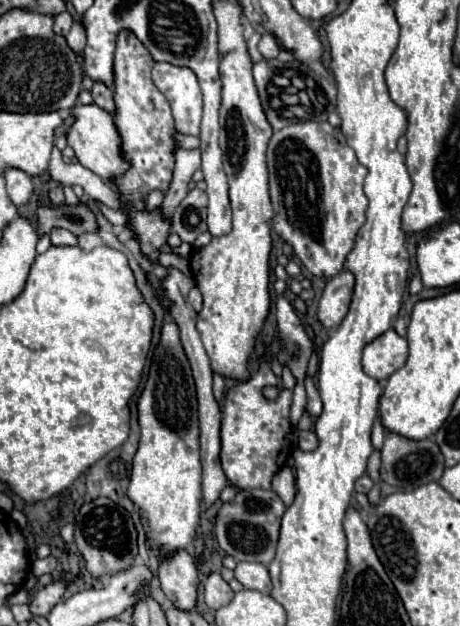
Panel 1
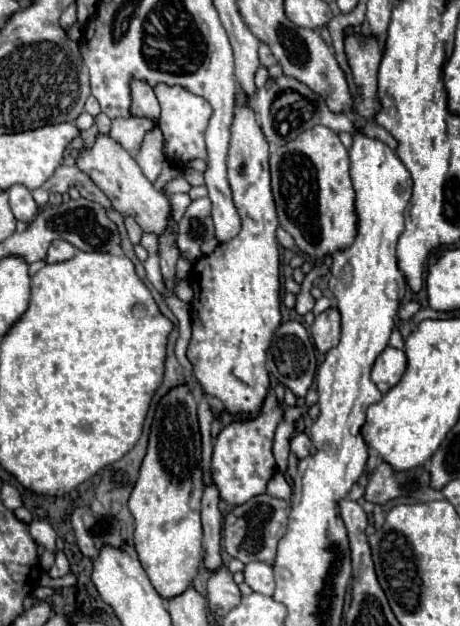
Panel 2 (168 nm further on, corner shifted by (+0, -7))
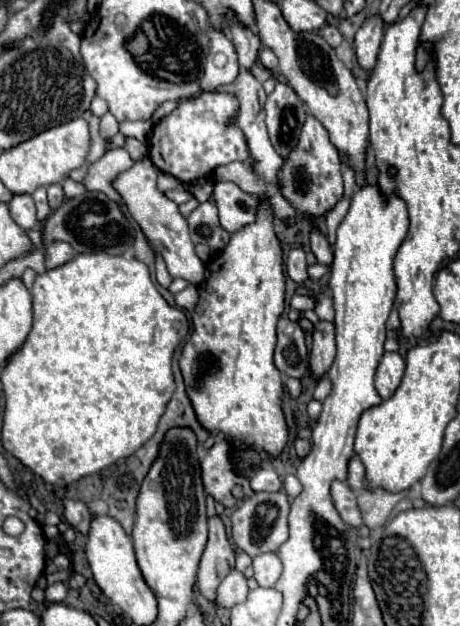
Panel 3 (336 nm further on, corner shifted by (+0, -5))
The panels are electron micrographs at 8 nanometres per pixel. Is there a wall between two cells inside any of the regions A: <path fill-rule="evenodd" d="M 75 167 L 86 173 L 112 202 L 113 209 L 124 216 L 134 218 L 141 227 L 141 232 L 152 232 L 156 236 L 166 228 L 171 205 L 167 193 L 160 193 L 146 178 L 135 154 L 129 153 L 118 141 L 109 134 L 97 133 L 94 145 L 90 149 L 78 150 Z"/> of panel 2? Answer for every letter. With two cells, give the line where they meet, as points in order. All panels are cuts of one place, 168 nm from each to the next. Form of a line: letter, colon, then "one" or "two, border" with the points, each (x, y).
A: one

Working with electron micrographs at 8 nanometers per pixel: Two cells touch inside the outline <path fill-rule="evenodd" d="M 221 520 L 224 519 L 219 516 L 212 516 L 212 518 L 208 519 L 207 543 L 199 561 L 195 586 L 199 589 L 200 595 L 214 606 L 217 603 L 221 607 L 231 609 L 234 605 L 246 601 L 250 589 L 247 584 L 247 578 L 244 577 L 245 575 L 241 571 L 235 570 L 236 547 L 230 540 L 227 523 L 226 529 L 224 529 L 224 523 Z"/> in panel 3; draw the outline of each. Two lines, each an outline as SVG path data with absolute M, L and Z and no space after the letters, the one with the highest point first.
M222 517L208 519L207 543L199 561L195 586L200 595L214 606L217 603L217 590L220 582L235 570L236 547L230 540L230 533Z
M233 570L220 582L217 590L218 605L231 609L234 605L246 601L250 589L244 576L241 571Z

